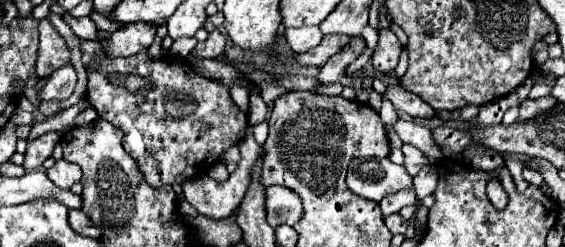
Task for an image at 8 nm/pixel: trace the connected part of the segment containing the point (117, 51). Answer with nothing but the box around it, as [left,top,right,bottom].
[101,23,157,59]

